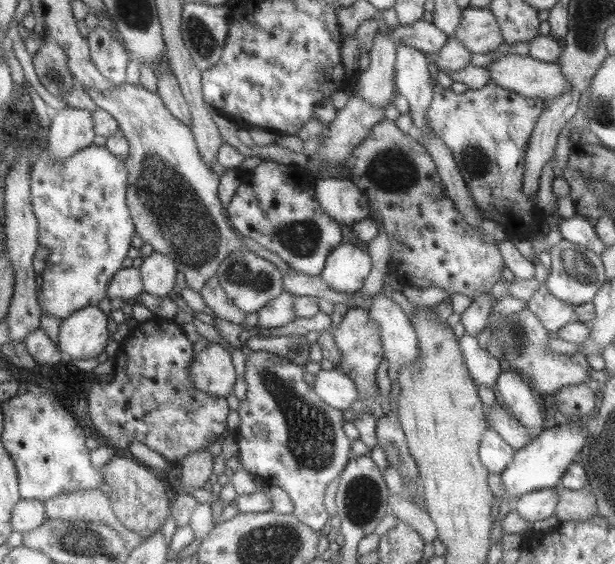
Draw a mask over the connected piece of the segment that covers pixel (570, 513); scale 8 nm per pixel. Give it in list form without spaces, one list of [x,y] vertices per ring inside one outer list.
[[[560,484],[555,489],[559,494],[554,514],[558,521],[587,520],[597,514],[597,500],[591,491],[568,490]]]

